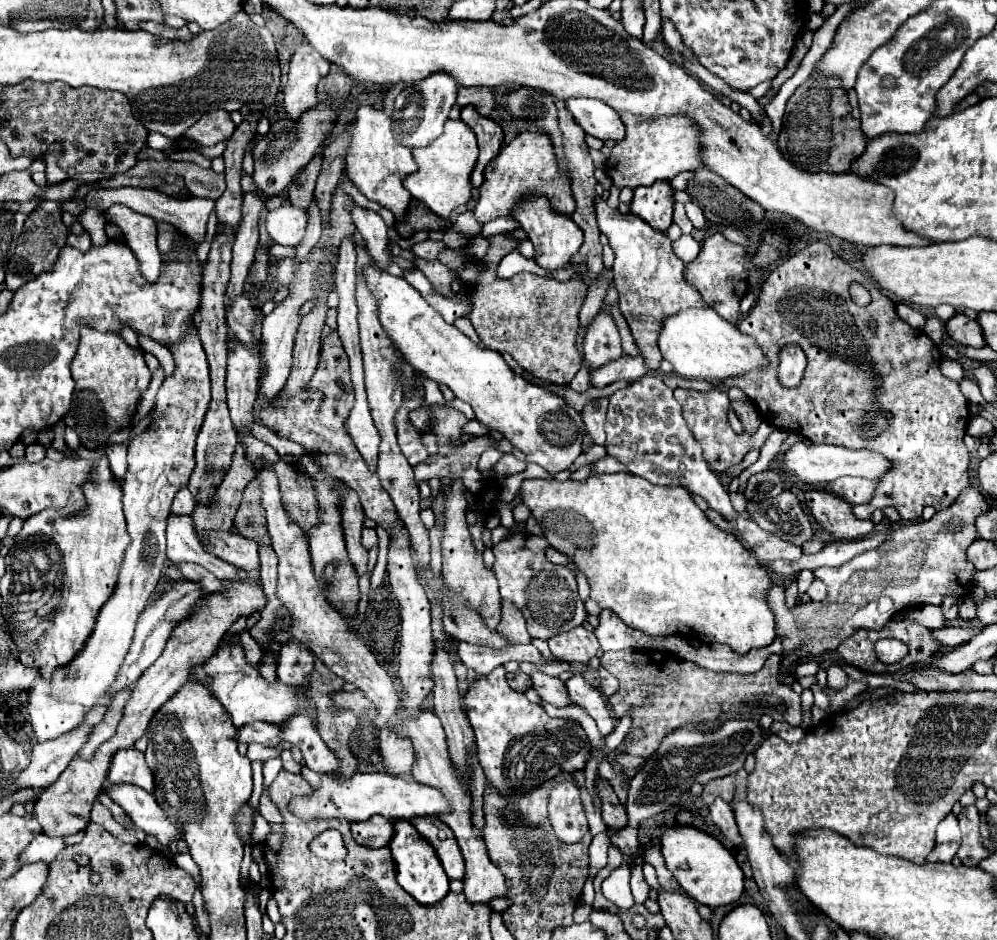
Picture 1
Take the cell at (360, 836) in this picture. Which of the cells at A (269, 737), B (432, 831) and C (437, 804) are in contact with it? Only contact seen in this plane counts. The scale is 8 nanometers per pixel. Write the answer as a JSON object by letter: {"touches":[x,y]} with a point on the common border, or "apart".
{"A":"apart","B":"apart","C":{"touches":[373,815]}}

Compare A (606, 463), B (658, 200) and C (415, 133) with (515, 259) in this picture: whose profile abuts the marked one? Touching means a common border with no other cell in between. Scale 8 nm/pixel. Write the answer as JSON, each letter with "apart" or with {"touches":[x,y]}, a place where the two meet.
{"A":"apart","B":"apart","C":"apart"}

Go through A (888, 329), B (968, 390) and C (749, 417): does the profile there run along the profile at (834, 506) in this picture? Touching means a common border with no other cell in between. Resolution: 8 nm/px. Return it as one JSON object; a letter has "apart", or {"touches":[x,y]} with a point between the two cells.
{"A":{"touches":[856,516]},"B":"apart","C":"apart"}

